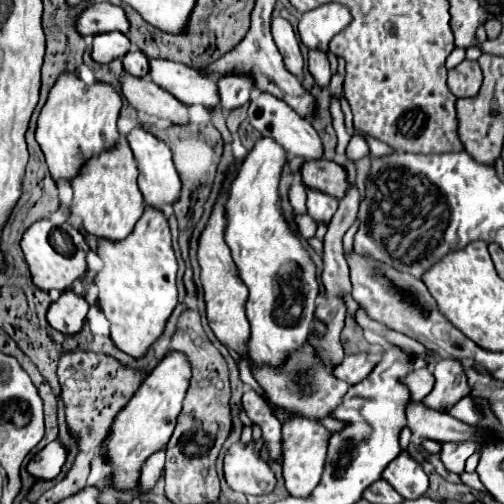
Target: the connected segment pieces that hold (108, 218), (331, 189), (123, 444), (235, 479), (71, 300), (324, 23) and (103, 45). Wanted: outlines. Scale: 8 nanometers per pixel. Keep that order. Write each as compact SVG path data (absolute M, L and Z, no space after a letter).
M116 143L112 149L104 149L90 157L78 171L70 185L74 189L70 213L82 221L82 227L96 235L108 239L124 239L130 229L134 229L140 213L144 211L144 199L136 183L136 161L132 151L124 143Z
M328 159L306 161L302 167L302 181L306 187L316 187L318 191L324 191L336 199L342 199L350 187L346 169Z
M170 353L166 359L158 363L156 369L152 369L152 373L142 381L142 385L134 393L134 397L114 417L104 445L106 449L104 457L106 463L110 465L112 487L116 491L136 489L144 461L150 455L166 449L176 425L176 417L182 409L188 381L190 381L188 359L182 353Z
M238 441L226 451L226 455L224 455L224 479L226 479L230 489L240 491L244 495L266 495L266 493L272 493L276 487L276 477L270 469L268 461L260 457L260 451L256 451L254 441L250 441L250 443Z
M72 287L66 289L48 309L48 323L58 329L60 333L74 335L76 331L82 329L86 321L90 305L84 299L84 295L76 293Z
M322 5L320 9L308 11L302 15L300 23L298 23L298 35L300 41L308 47L308 49L320 49L320 51L328 51L328 43L330 39L340 33L340 29L344 25L348 25L350 13L344 5Z
M100 33L94 37L92 45L92 59L98 63L110 63L116 57L124 57L130 49L130 41L124 33Z

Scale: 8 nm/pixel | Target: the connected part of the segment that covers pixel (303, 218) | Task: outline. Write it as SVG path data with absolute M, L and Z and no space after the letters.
M294 213L294 223L298 227L298 233L304 237L304 239L310 239L314 237L316 233L316 221L308 215L308 213Z

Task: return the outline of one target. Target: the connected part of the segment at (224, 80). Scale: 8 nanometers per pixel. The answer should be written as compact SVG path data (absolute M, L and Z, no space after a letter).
M226 73L218 79L220 85L220 109L236 109L250 101L250 93L256 89L252 75Z

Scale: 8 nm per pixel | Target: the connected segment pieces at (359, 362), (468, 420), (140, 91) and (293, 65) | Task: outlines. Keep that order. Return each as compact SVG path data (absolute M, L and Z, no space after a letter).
M360 353L360 355L344 357L344 361L332 371L332 375L354 385L354 383L360 383L362 379L366 379L372 369L374 369L374 363L368 361L366 353Z
M464 397L462 401L458 401L450 411L448 415L456 417L458 421L466 423L466 425L476 425L476 405L472 405L472 399L470 397Z
M124 73L120 83L124 97L134 109L144 111L150 117L166 119L172 125L188 123L188 109L180 101L176 101L176 97L172 97L166 89L156 87L156 83L152 83L150 77L138 79Z
M274 17L272 19L272 37L274 37L274 43L276 43L278 51L284 57L286 69L290 73L294 73L298 79L302 79L304 61L302 61L302 53L300 53L300 41L294 33L292 23L282 19L282 17Z

